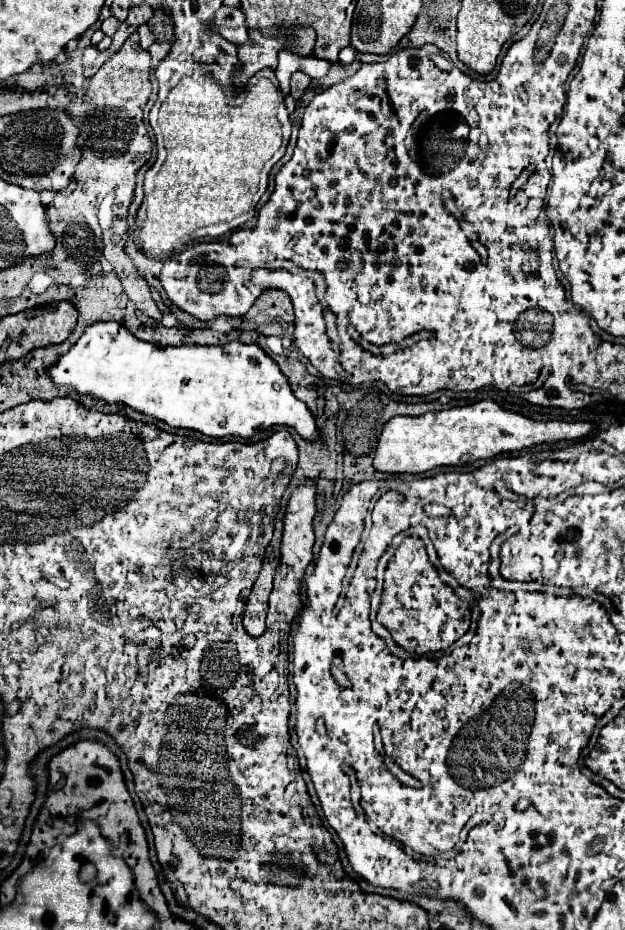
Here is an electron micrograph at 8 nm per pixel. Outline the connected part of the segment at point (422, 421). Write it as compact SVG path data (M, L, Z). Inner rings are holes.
M483 399L473 405L455 407L419 417L389 419L377 439L373 467L385 473L425 473L443 465L465 465L479 459L493 459L501 453L533 447L539 443L573 441L589 435L591 423L583 421L533 421L515 411L499 407L493 399Z

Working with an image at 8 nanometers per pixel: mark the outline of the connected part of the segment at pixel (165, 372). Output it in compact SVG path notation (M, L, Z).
M99 321L89 325L69 353L59 357L57 365L49 369L49 375L57 385L75 387L79 395L91 395L107 403L123 403L171 427L195 429L207 437L253 437L259 429L269 429L273 425L293 427L307 441L317 441L319 437L307 405L293 395L279 365L257 343L229 341L225 345L159 347L139 341L115 321Z

